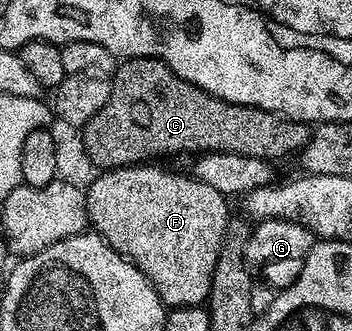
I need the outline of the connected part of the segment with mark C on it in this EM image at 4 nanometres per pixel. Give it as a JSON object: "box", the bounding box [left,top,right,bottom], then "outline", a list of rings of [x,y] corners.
{"box":[81,59,312,169],"outline":[[[127,59],[119,62],[114,78],[110,80],[110,96],[104,109],[100,109],[100,113],[96,113],[96,117],[92,117],[92,121],[88,121],[81,130],[84,149],[95,167],[113,169],[142,165],[147,161],[162,161],[165,155],[182,155],[185,151],[223,151],[279,161],[293,151],[294,154],[301,152],[308,145],[312,127],[309,123],[286,119],[274,111],[217,99],[204,89],[192,85],[192,81],[184,81],[184,77],[158,59]]]}

